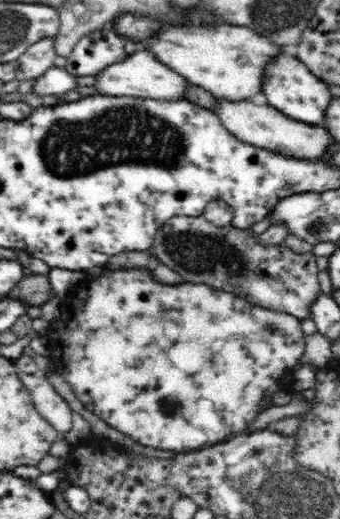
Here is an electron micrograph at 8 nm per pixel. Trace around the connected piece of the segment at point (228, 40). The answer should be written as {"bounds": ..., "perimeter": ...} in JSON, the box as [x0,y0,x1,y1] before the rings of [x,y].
{"bounds":[123,24,283,101],"perimeter":[[[231,24],[219,27],[169,27],[145,41],[123,37],[131,50],[143,49],[157,56],[169,69],[211,92],[219,100],[247,101],[263,91],[263,69],[283,53],[283,46],[254,29]]]}

